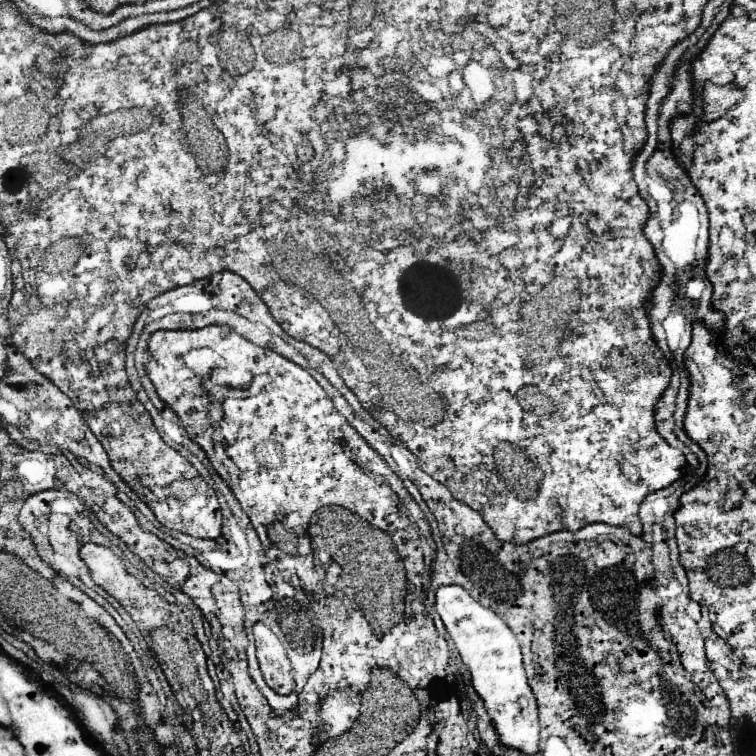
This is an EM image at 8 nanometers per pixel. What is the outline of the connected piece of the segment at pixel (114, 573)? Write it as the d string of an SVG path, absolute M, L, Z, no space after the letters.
M84 544L80 548L80 558L90 568L90 576L98 586L102 586L112 598L120 596L120 600L124 600L124 564L110 548Z

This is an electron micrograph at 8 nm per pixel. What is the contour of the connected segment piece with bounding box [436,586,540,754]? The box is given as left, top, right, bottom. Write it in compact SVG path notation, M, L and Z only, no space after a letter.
M442 586L436 590L436 610L460 652L462 662L470 668L472 686L484 700L484 706L500 734L504 746L524 754L538 752L538 704L528 684L520 644L508 624L490 608L484 608L460 586Z

